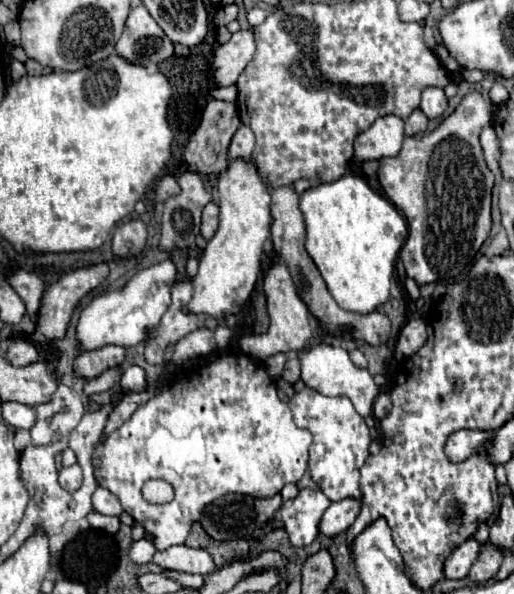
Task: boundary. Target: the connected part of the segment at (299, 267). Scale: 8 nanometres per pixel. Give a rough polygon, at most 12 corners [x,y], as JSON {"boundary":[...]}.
{"boundary":[[273,190],[271,238],[299,298],[321,330],[385,344],[381,310],[347,312],[305,250],[299,194]]}

